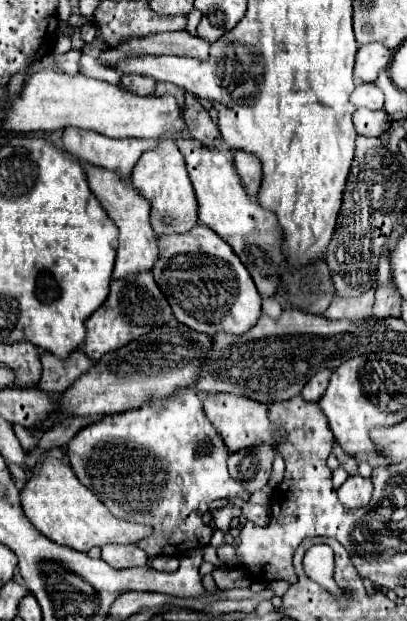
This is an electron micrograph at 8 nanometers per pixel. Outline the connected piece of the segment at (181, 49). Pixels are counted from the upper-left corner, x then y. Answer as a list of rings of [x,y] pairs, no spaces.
[[[165,32],[165,34],[151,34],[143,36],[143,40],[125,40],[119,44],[119,48],[107,50],[101,58],[103,64],[115,64],[119,58],[127,54],[175,54],[175,56],[187,56],[187,58],[197,58],[197,60],[207,60],[209,56],[209,42],[191,36],[189,32]]]

